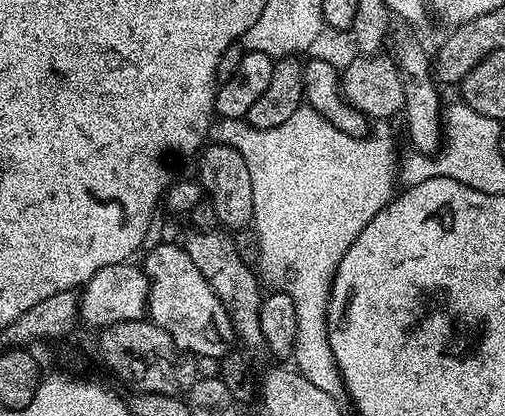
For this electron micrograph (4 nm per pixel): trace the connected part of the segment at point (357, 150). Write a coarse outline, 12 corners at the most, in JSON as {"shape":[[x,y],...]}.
{"shape":[[308,106],[218,119],[247,162],[259,276],[295,302],[296,371],[344,397],[343,254],[392,202],[392,142]]}

